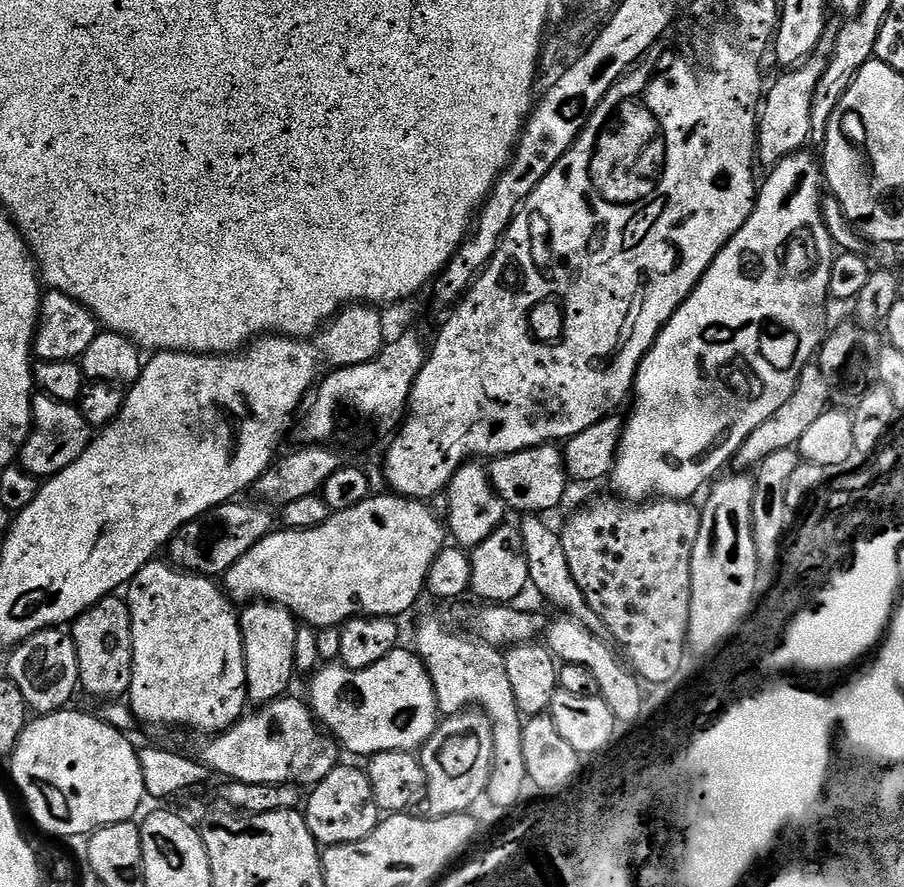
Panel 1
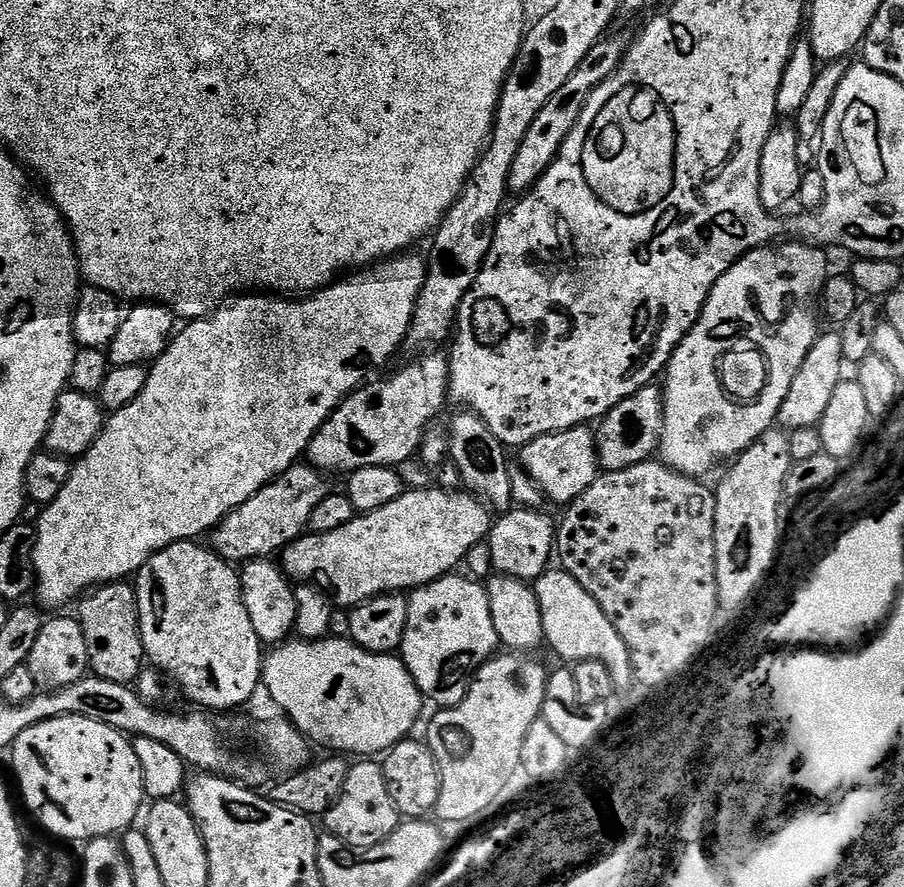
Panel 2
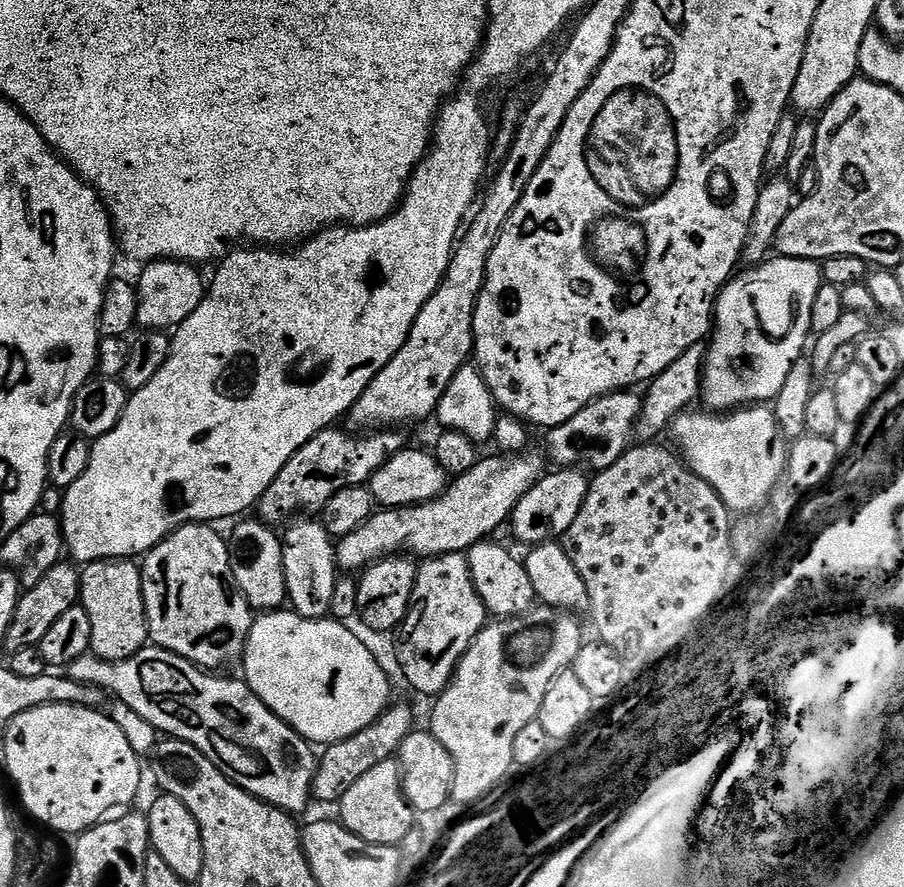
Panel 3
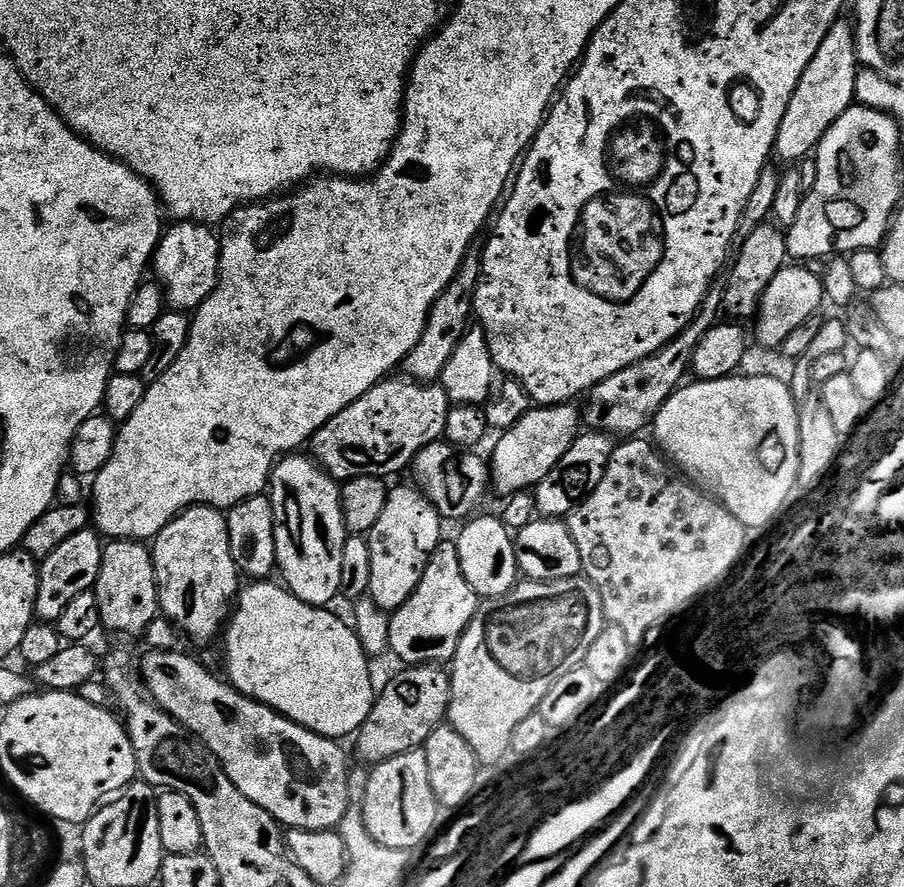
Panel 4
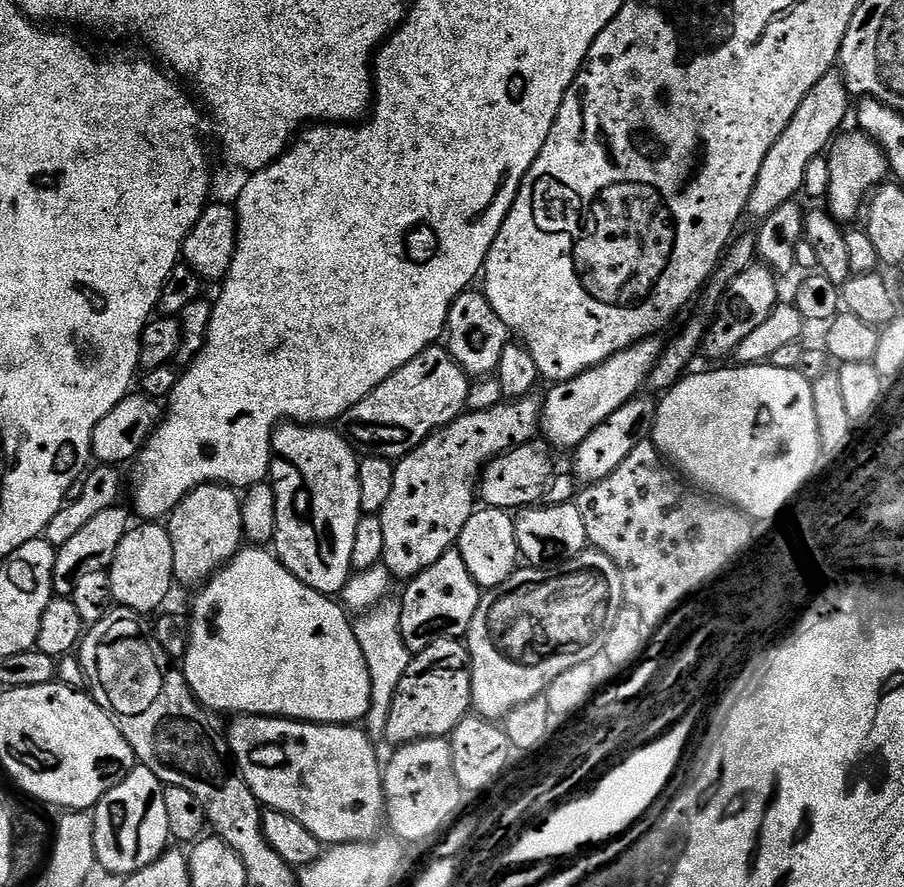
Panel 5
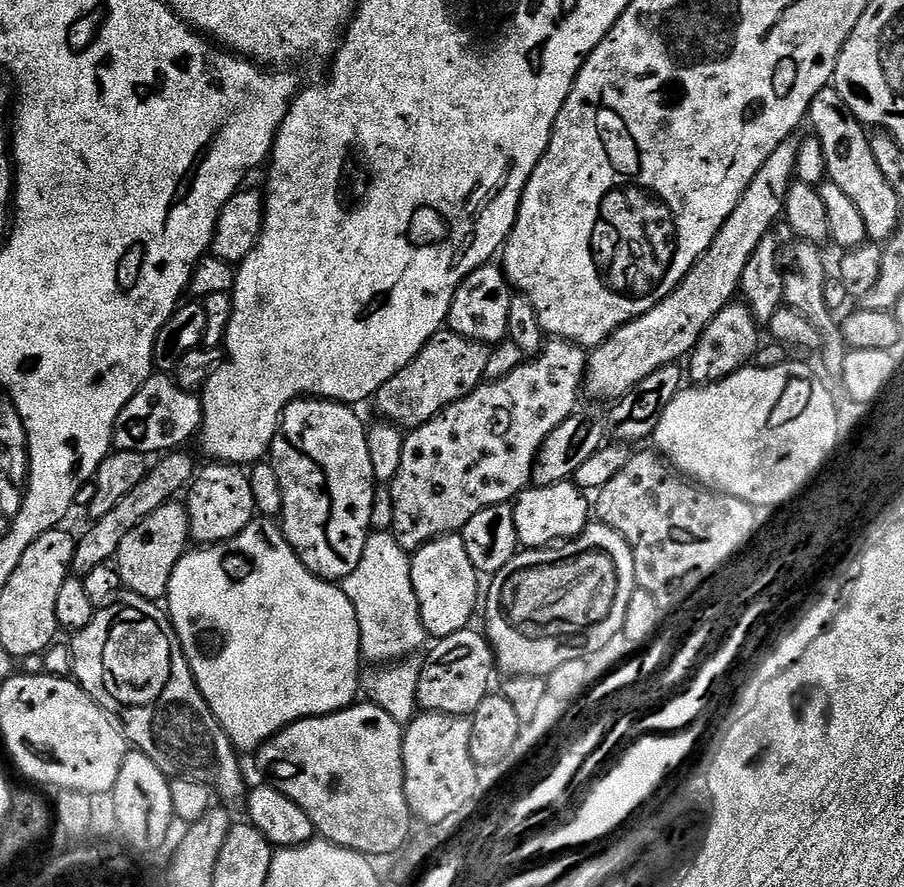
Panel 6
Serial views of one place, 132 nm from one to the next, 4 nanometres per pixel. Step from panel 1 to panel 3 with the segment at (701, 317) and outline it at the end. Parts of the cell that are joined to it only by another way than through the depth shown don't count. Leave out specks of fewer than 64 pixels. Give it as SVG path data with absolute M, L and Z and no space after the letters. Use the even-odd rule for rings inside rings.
M777 255L744 271L748 272L741 271L729 280L716 297L714 327L706 344L702 404L704 400L705 409L721 414L775 401L778 390L782 390L782 385L786 383L786 374L790 374L790 366L801 360L809 347L812 331L810 310L822 283L821 265L817 261L802 258Z

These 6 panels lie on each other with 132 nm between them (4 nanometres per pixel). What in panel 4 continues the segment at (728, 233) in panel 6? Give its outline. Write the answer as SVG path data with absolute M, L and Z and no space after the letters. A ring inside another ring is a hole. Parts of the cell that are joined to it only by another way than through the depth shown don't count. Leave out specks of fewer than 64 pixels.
M841 18L830 26L826 38L822 38L822 46L818 46L818 54L810 58L810 66L806 66L778 126L774 149L777 157L780 155L784 160L792 160L788 162L803 160L813 150L819 149L826 130L830 130L830 126L842 118L845 110L853 107L858 71L856 29L846 20ZM571 403L532 406L518 423L505 431L496 449L490 455L490 484L501 492L504 498L516 492L535 489L537 484L558 466L560 459L570 450L577 436L582 432L582 412Z

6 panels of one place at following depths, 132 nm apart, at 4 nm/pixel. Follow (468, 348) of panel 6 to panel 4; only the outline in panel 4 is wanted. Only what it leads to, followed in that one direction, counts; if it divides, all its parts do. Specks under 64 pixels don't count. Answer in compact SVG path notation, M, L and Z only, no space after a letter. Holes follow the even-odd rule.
M396 379L381 380L313 434L311 455L333 480L343 482L355 476L392 478L407 464L409 467L423 448L444 436L450 409L446 390L436 382Z

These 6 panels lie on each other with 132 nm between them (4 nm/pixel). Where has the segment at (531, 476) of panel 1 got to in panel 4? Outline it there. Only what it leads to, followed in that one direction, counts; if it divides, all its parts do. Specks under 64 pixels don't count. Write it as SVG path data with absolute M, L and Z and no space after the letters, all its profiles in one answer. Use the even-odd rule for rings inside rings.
M717 282L704 295L699 312L687 330L678 334L678 338L671 340L662 351L655 352L653 356L647 356L626 366L626 370L618 370L618 374L606 378L592 389L587 397L588 409L585 407L582 412L587 427L616 438L632 438L643 433L640 431L649 427L662 405L685 383L684 375L689 375L694 350L698 342L702 342L704 335L721 319L723 307L724 284Z

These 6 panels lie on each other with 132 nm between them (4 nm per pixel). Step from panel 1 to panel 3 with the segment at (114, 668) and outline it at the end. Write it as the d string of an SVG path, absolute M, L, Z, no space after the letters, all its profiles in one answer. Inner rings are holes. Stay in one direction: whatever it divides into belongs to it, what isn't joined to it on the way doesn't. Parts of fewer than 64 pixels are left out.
M132 558L99 560L83 565L78 604L86 610L86 614L90 614L91 655L116 664L119 660L138 654L138 650L149 643L140 570L141 565Z

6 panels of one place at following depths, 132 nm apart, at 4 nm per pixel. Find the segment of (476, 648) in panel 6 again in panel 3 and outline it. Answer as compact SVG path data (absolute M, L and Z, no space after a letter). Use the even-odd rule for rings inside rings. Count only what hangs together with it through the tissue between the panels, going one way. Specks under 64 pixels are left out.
M395 704L384 711L380 719L374 721L366 730L358 730L358 734L339 740L336 744L329 744L323 749L324 756L322 752L316 765L314 796L317 801L320 799L324 804L335 805L346 794L346 790L350 790L350 786L354 786L354 782L362 778L362 774L378 766L378 762L391 760L399 753L404 739L414 731L414 724L411 710Z

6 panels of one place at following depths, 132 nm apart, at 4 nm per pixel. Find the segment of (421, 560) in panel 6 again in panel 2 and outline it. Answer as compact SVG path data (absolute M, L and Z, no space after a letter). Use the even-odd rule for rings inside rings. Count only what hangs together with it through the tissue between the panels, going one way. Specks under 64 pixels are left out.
M449 574L411 589L406 634L398 655L425 701L433 700L441 709L453 708L462 702L468 693L470 677L497 655L499 644L490 614L488 590L481 581L464 574Z

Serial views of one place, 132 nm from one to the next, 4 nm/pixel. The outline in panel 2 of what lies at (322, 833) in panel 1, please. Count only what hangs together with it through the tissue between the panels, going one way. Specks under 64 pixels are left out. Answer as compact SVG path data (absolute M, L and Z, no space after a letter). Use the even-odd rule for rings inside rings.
M364 758L356 763L360 764L353 763L349 767L338 798L330 806L330 810L324 813L322 823L328 827L325 828L327 835L337 836L348 847L369 848L375 844L381 844L386 838L390 838L390 834L394 834L394 830L400 827L402 817L394 806L394 798L390 798L390 790L386 790L386 778L384 777L383 767L372 758Z

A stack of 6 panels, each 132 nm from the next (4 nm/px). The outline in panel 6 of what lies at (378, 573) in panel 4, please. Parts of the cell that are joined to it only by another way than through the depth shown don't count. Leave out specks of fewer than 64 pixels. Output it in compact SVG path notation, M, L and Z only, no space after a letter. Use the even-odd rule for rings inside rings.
M552 338L545 343L544 347L535 356L531 357L527 362L518 365L516 369L506 374L502 379L482 382L466 398L462 398L458 402L446 406L438 415L430 418L430 422L411 429L404 438L402 463L398 465L398 474L390 481L392 501L394 502L394 518L392 519L390 531L392 537L398 542L398 546L402 546L405 552L409 554L415 553L416 549L420 548L423 544L429 544L437 536L459 533L466 526L466 522L470 522L470 518L474 518L474 514L478 514L495 504L506 504L515 501L516 497L525 488L529 487L532 478L532 467L541 446L546 442L546 438L555 428L562 426L562 422L566 422L568 416L577 411L578 404L576 404L576 399L580 396L580 383L583 385L585 380L585 349L567 340Z

